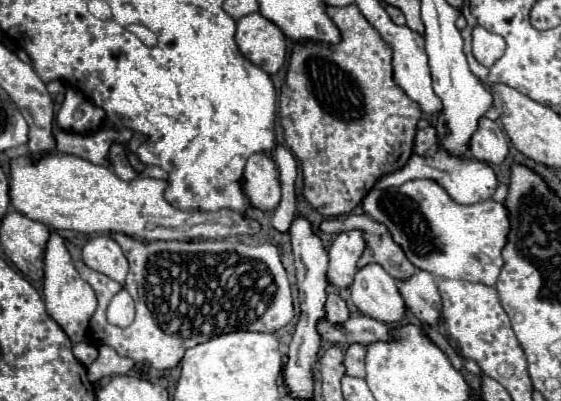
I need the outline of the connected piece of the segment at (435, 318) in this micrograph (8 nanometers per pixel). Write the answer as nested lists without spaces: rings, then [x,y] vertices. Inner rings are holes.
[[[418,271],[408,281],[400,281],[398,289],[406,301],[406,307],[426,325],[438,329],[442,325],[442,299],[438,295],[436,279],[428,271]]]

